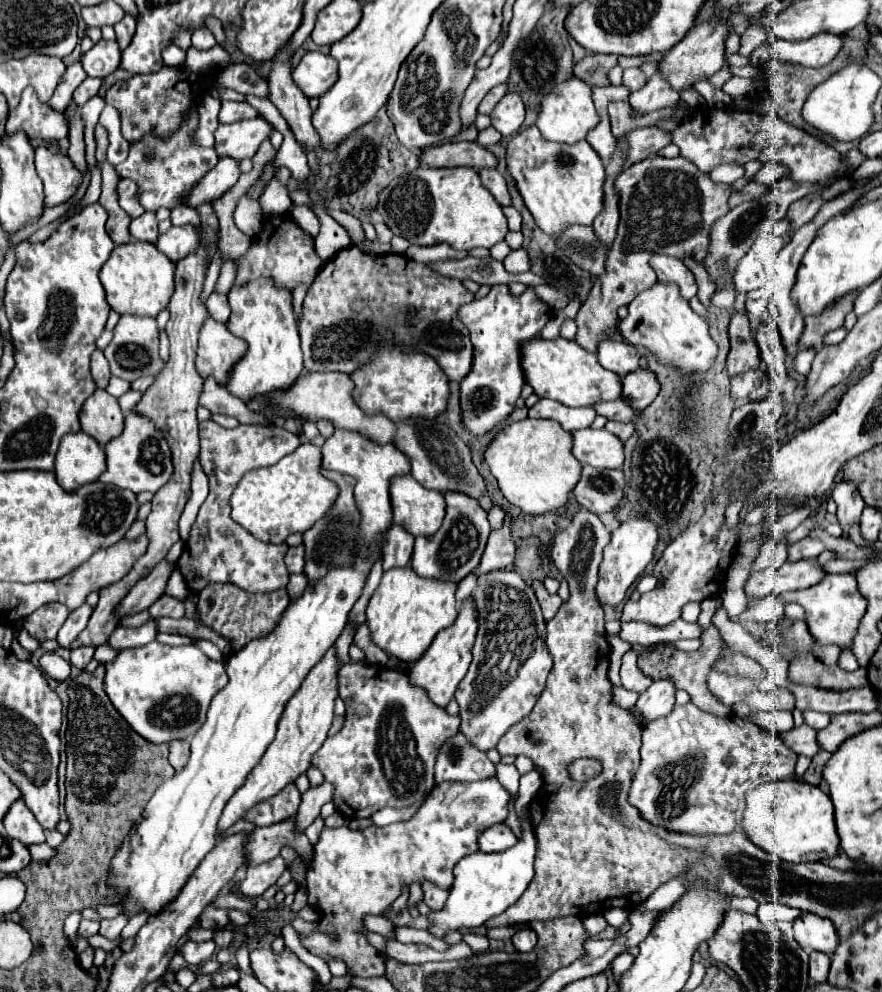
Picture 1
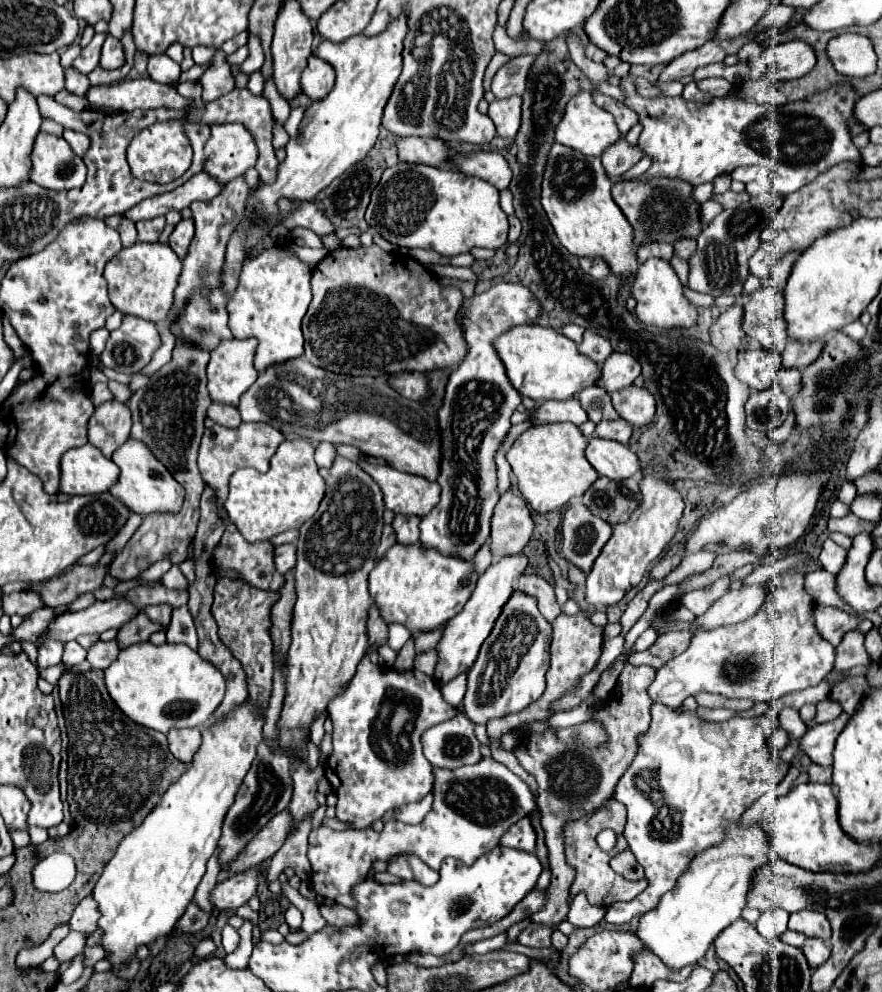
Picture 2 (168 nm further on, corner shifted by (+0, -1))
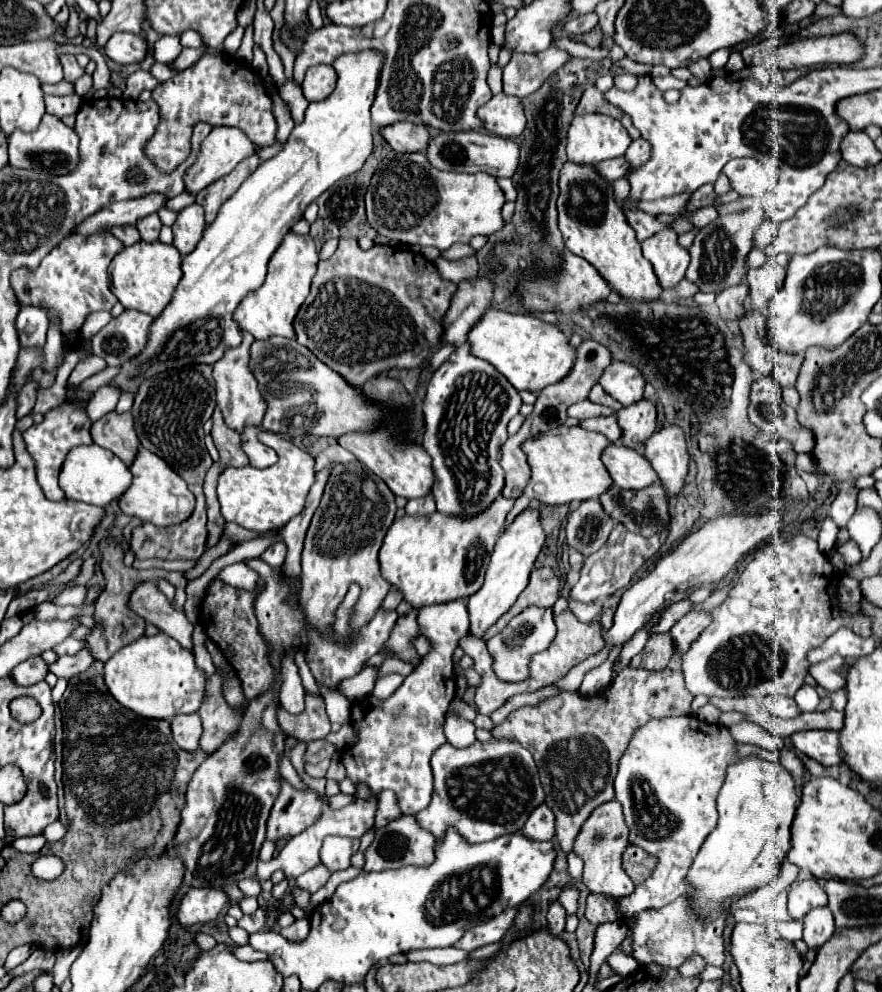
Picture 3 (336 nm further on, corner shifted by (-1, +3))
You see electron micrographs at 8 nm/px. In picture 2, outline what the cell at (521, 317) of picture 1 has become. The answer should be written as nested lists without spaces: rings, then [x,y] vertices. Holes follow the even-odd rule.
[[[497,283],[489,291],[465,299],[461,305],[463,331],[465,331],[465,341],[469,345],[469,353],[465,355],[463,363],[449,375],[445,401],[443,401],[443,407],[439,409],[443,459],[441,459],[441,475],[437,483],[441,485],[441,501],[427,517],[421,519],[419,541],[425,549],[437,549],[441,551],[441,555],[453,555],[457,559],[471,561],[475,553],[489,541],[489,523],[491,523],[493,507],[499,501],[499,495],[495,491],[497,475],[495,475],[493,457],[511,427],[511,421],[509,421],[511,413],[521,403],[519,391],[515,391],[515,387],[509,383],[509,377],[505,375],[505,365],[501,363],[493,347],[493,339],[497,339],[497,335],[509,331],[511,327],[537,323],[539,315],[541,315],[541,303],[527,287],[519,283]]]

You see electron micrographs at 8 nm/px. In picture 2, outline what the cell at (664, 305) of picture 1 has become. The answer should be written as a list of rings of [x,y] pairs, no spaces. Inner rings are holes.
[[[647,259],[637,271],[637,281],[633,285],[633,297],[637,299],[637,319],[641,323],[657,327],[657,329],[689,329],[697,323],[697,307],[693,307],[685,295],[683,285],[673,271],[673,267],[663,259]]]

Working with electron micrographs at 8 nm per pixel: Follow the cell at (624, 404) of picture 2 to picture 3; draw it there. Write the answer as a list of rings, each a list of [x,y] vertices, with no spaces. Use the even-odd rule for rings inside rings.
[[[642,399],[618,411],[618,425],[622,429],[622,445],[640,449],[656,427],[656,405]]]

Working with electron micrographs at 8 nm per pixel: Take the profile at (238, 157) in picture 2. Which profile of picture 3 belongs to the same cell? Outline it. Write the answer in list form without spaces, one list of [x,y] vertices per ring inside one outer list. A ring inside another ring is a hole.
[[[212,127],[210,135],[200,145],[198,159],[192,163],[192,167],[186,169],[186,175],[184,175],[186,191],[190,195],[200,193],[204,187],[208,187],[210,183],[214,183],[220,177],[228,175],[240,161],[244,161],[246,157],[250,157],[254,153],[256,153],[254,143],[250,143],[250,139],[246,137],[246,133],[242,129],[238,129],[238,127],[236,129],[234,127]]]

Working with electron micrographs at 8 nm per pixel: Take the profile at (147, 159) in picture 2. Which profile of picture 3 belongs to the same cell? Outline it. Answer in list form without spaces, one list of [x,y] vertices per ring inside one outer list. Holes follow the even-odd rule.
[[[204,49],[198,63],[160,83],[152,91],[152,99],[160,107],[160,125],[148,141],[146,153],[162,171],[172,171],[188,157],[192,127],[200,121],[238,127],[260,147],[268,147],[276,139],[276,119],[266,85],[250,67],[236,63],[234,57],[222,55],[220,51]]]

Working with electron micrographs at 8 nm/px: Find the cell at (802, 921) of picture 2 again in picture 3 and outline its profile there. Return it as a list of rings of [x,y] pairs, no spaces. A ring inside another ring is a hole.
[[[800,873],[800,877],[790,885],[788,891],[788,911],[794,919],[802,919],[810,909],[826,905],[826,891],[810,873]]]

